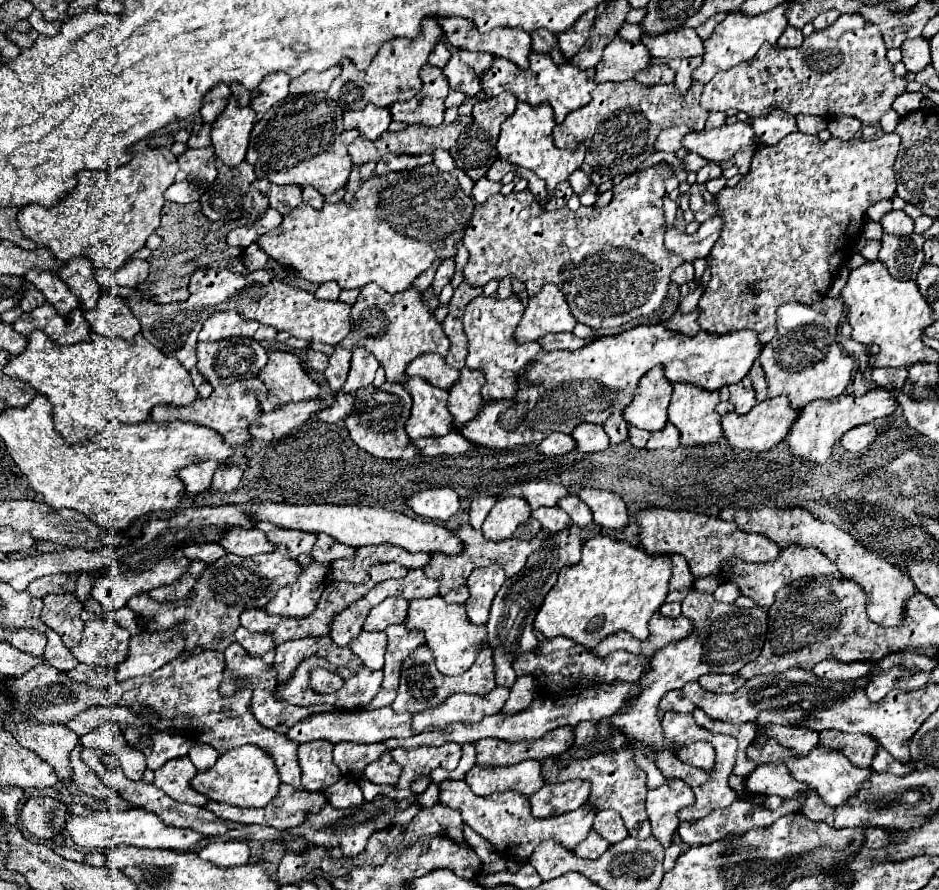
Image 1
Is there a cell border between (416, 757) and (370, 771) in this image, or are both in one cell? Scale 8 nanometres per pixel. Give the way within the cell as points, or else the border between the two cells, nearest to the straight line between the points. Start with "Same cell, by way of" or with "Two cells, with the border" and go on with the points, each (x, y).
Two cells, with the border (390, 751), (391, 756), (401, 765), (402, 768), (402, 772), (396, 787)

